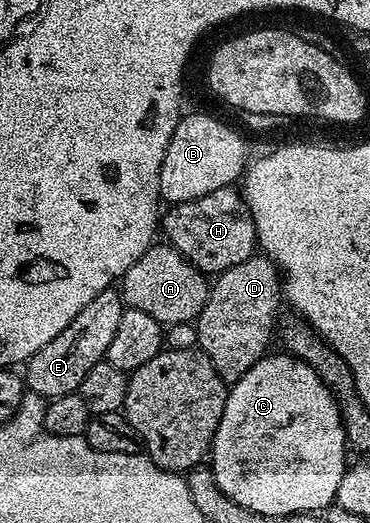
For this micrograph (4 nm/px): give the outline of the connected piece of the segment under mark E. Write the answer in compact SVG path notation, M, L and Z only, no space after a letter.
M114 287L106 288L85 310L53 338L53 342L45 342L37 354L33 354L25 361L25 384L36 396L50 398L78 392L85 374L93 370L93 366L106 357L109 342L113 342L113 334L117 334L117 322L121 322L121 314L125 310L122 295Z

